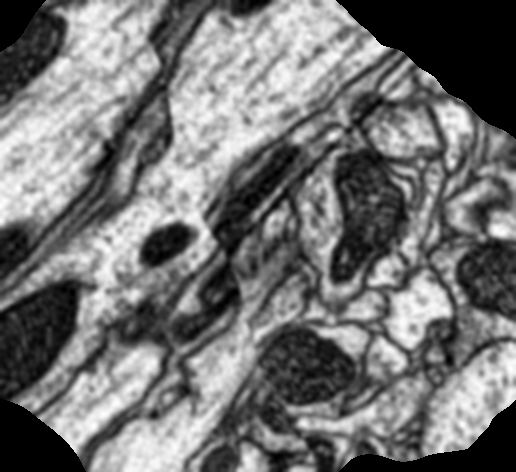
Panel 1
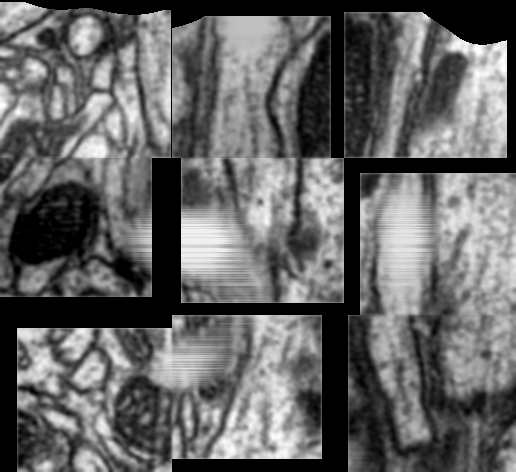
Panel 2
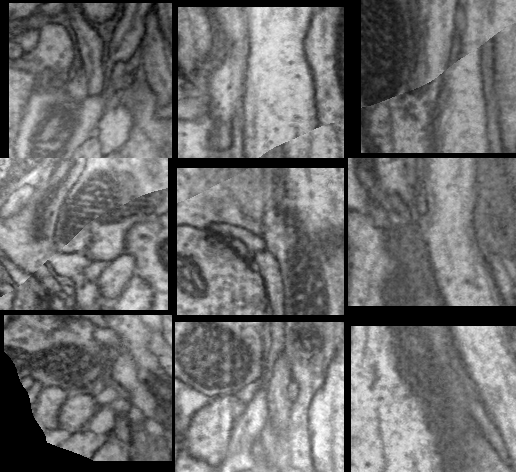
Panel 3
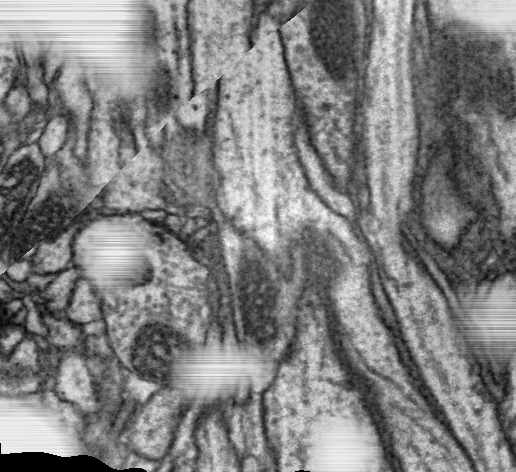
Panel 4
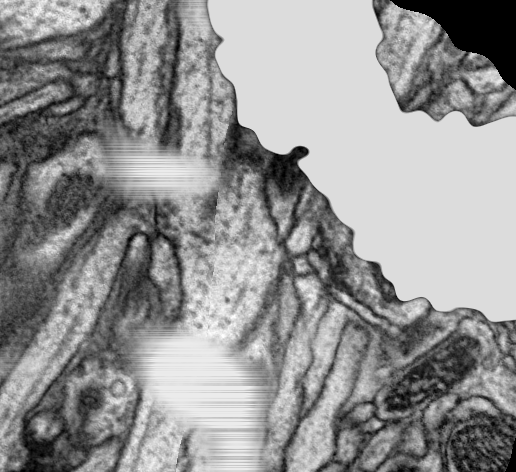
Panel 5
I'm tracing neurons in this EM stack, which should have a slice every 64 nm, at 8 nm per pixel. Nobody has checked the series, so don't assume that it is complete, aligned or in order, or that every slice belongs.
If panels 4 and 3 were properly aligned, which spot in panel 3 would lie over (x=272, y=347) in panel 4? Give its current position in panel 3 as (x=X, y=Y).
(x=323, y=358)

